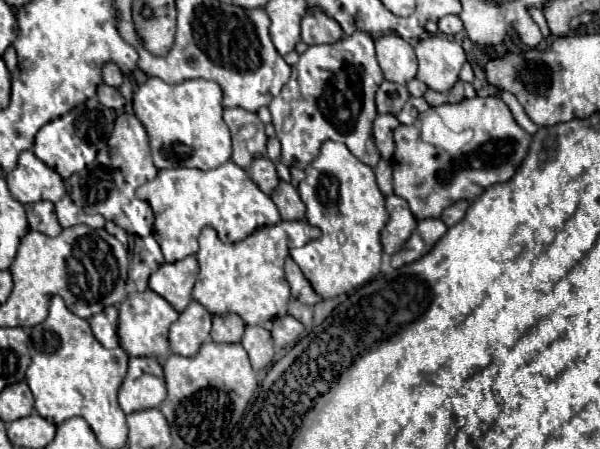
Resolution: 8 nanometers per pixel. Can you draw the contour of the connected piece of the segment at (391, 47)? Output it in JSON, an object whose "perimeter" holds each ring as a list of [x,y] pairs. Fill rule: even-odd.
{"perimeter":[[[395,32],[375,41],[377,61],[387,81],[407,83],[417,75],[417,57],[413,47]]]}

